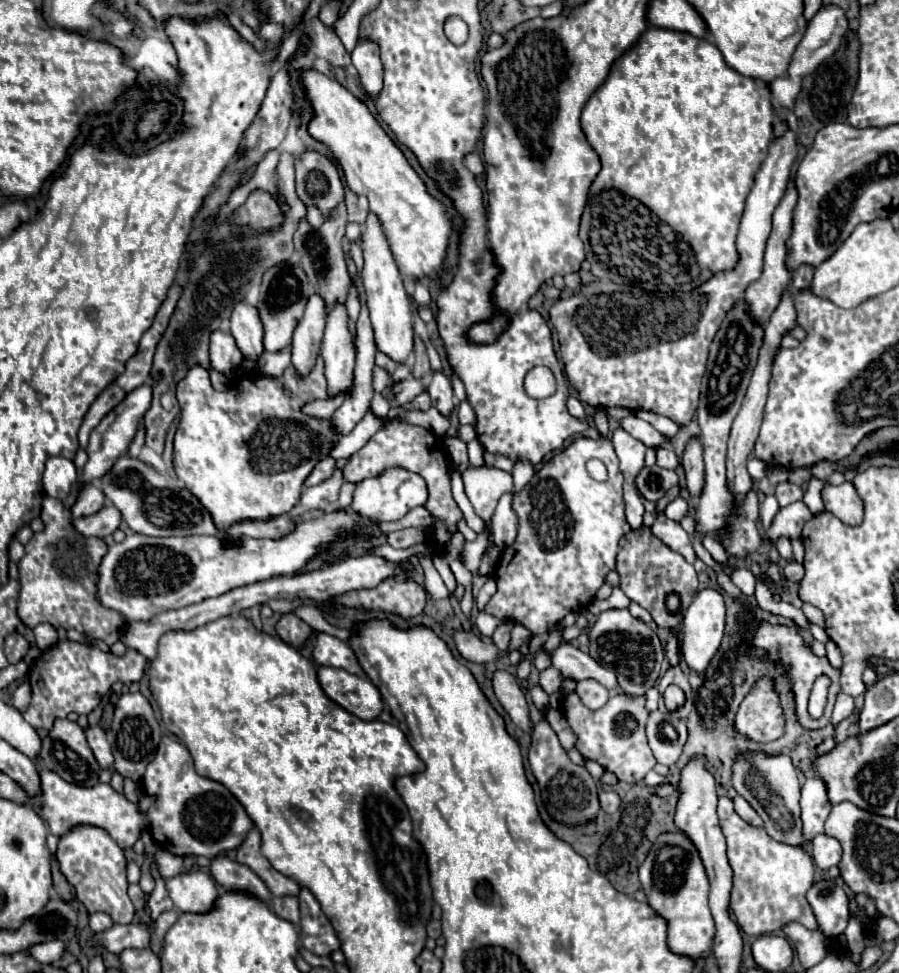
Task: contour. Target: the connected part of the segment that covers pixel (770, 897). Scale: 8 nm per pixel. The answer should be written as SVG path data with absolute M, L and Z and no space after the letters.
M720 797L718 817L728 843L728 859L734 871L730 909L734 911L742 931L758 937L762 933L776 931L790 921L802 923L806 929L816 929L818 923L806 901L806 893L814 879L814 865L806 851L772 841L772 837L762 827L742 821L742 817L734 811L732 799L728 797Z

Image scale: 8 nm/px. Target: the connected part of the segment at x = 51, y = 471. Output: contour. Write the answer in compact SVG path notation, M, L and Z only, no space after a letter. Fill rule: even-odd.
M48 457L44 471L44 493L54 499L64 499L78 479L76 465L66 457Z

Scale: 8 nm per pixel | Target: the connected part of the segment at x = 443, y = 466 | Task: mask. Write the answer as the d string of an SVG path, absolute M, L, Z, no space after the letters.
M388 421L386 427L382 427L376 435L372 435L370 441L350 457L350 463L342 471L344 471L346 481L358 483L362 479L380 475L388 467L406 467L408 471L414 471L426 479L428 493L430 493L426 509L432 511L432 515L436 515L440 519L440 523L436 523L432 527L428 545L434 551L442 551L444 545L448 543L450 535L456 531L456 521L462 519L462 511L458 509L458 505L454 503L452 493L450 493L450 473L448 473L450 465L448 465L440 437L436 437L432 431L428 431L424 427L408 425L402 421Z

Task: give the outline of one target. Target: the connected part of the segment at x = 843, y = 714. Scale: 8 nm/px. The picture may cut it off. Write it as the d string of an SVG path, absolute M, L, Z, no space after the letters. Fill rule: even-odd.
M840 693L838 699L836 699L836 705L834 705L834 713L832 713L832 725L836 727L842 719L850 717L854 713L854 703L852 703L852 697Z

